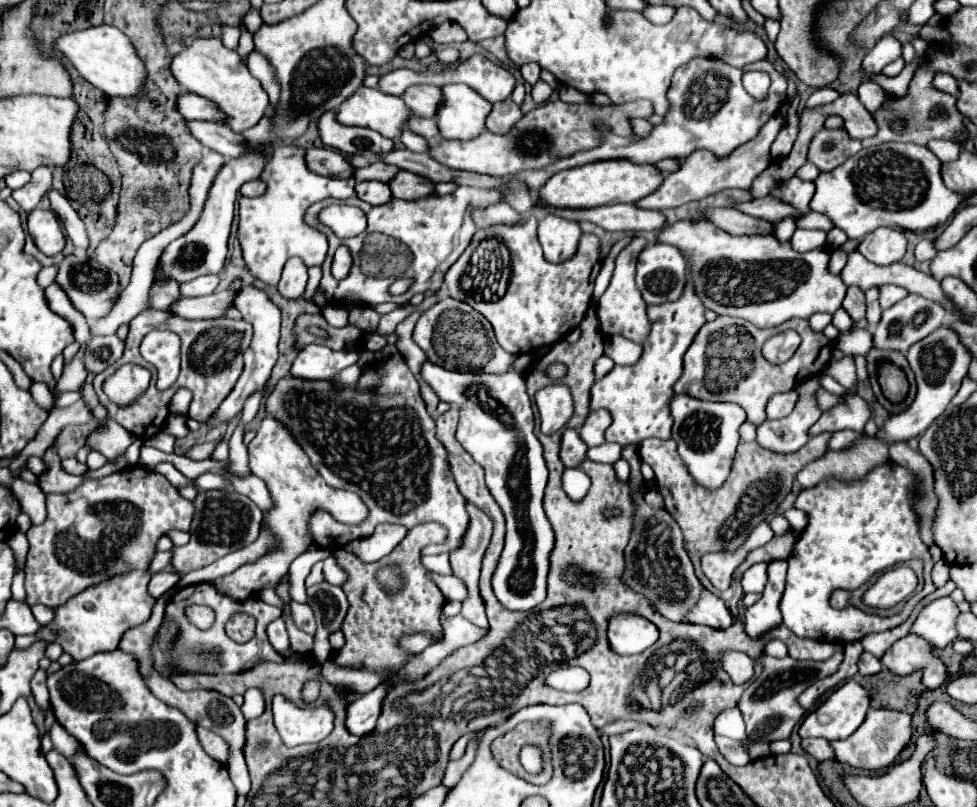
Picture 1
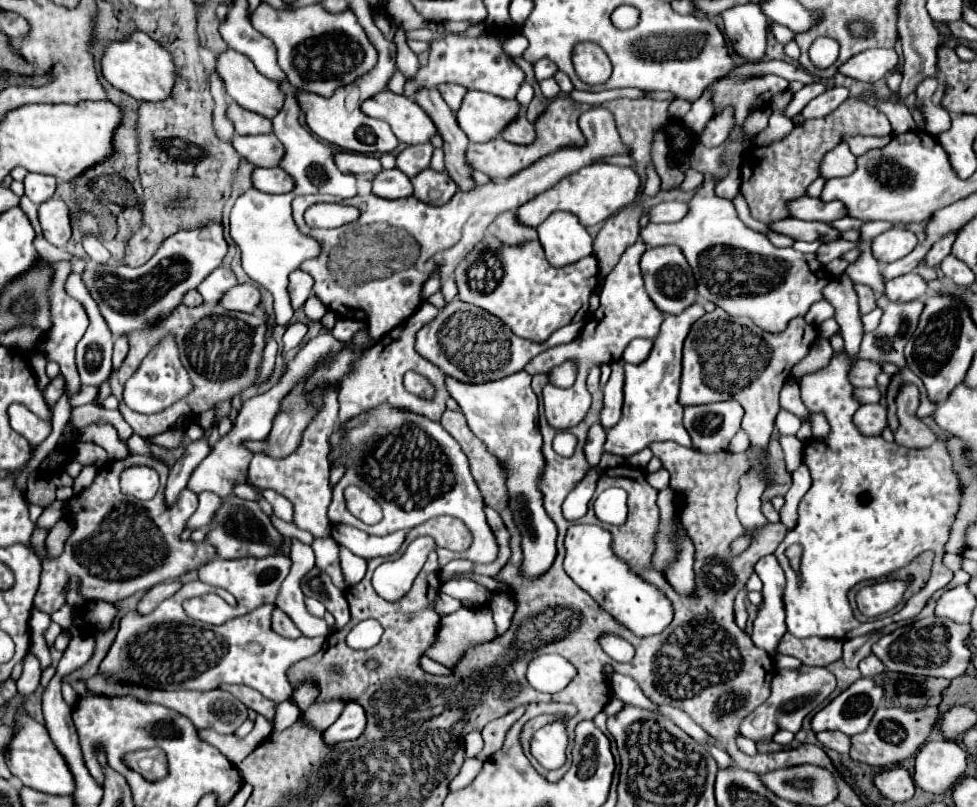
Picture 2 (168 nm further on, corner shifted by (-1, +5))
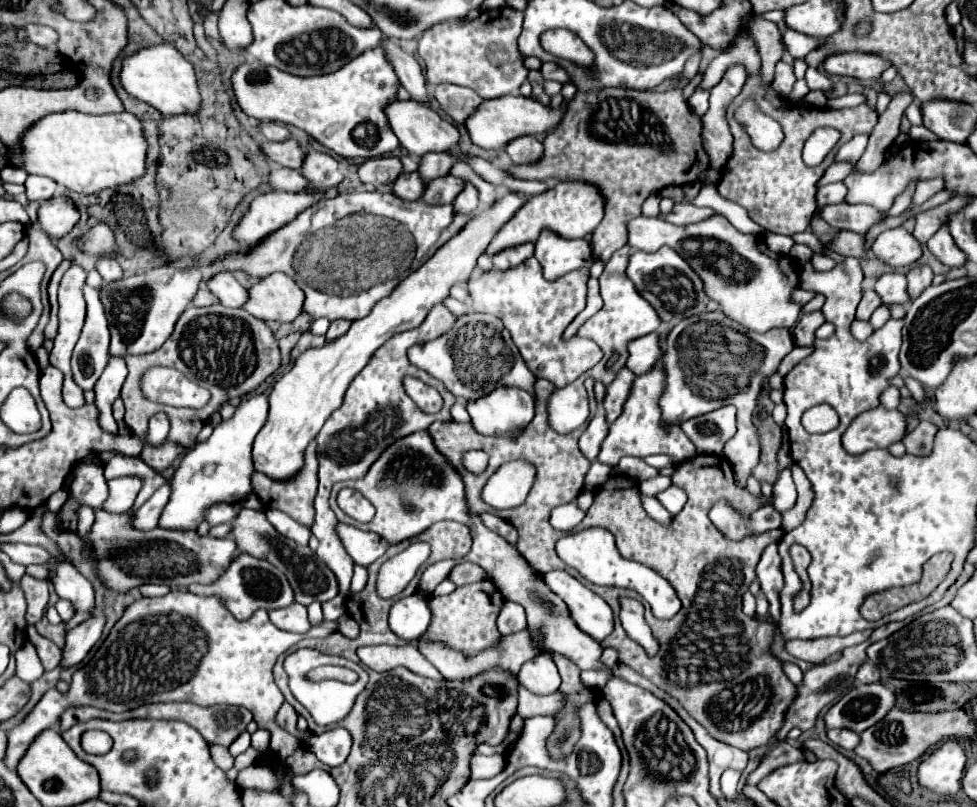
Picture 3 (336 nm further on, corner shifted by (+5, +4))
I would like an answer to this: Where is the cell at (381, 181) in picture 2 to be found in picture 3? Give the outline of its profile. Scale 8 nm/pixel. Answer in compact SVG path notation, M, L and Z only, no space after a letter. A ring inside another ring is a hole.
M402 173L392 185L392 193L404 201L416 201L422 197L422 187L424 181L418 179L418 173Z

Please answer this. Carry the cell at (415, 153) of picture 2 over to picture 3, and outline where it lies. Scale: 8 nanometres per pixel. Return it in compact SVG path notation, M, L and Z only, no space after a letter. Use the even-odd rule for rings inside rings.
M426 153L420 157L418 163L418 173L424 181L442 177L448 173L448 169L454 165L454 157L450 157L448 153Z

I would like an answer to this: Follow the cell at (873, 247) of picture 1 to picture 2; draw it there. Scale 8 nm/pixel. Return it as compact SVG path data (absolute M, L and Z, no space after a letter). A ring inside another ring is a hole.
M892 228L872 238L872 252L880 264L890 264L910 254L916 244L918 240L914 232L910 232L908 228Z

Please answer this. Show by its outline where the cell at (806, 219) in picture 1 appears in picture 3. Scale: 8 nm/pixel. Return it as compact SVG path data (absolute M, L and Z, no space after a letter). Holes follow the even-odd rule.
M910 182L908 187L906 187L906 193L894 201L894 207L884 212L885 217L898 217L902 211L906 211L906 209L908 209L908 205L910 205L910 201L912 201L915 188L916 184L914 182Z

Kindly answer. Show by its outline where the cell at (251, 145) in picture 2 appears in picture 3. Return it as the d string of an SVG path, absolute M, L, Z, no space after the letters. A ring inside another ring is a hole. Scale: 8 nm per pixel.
M286 139L286 141L280 141L280 143L272 143L272 141L264 141L260 145L262 153L278 163L280 167L292 167L292 169L300 169L302 165L302 155L304 151L300 149L300 145L296 143L296 139Z

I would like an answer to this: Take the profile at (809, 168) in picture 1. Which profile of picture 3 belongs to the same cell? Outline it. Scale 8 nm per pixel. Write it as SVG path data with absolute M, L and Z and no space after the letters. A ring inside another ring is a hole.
M854 135L848 143L844 143L838 153L836 153L836 163L850 163L852 167L858 163L858 159L862 157L864 149L868 143L868 135Z

